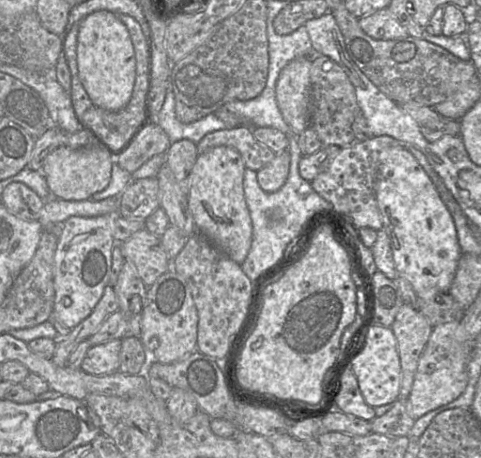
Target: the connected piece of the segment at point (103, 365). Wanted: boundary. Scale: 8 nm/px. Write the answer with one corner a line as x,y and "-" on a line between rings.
121,339
95,345
89,348
80,369
93,375
118,372
120,366

